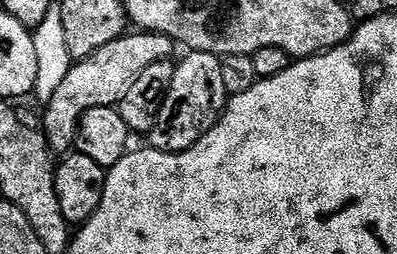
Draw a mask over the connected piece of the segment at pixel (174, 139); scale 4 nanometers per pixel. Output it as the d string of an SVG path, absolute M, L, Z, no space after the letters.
M188 51L185 56L176 63L174 81L170 81L170 89L150 132L151 146L158 151L175 153L190 149L215 123L220 122L220 114L230 98L222 82L221 56L201 51Z

